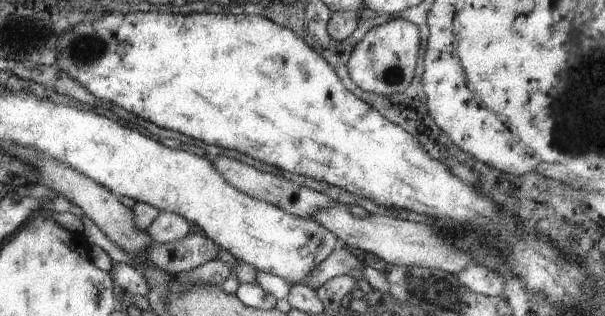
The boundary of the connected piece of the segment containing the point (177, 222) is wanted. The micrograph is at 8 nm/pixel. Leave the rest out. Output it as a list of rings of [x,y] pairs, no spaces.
[[[159,211],[158,216],[151,221],[145,231],[153,241],[168,243],[182,239],[190,232],[191,226],[179,215]]]

